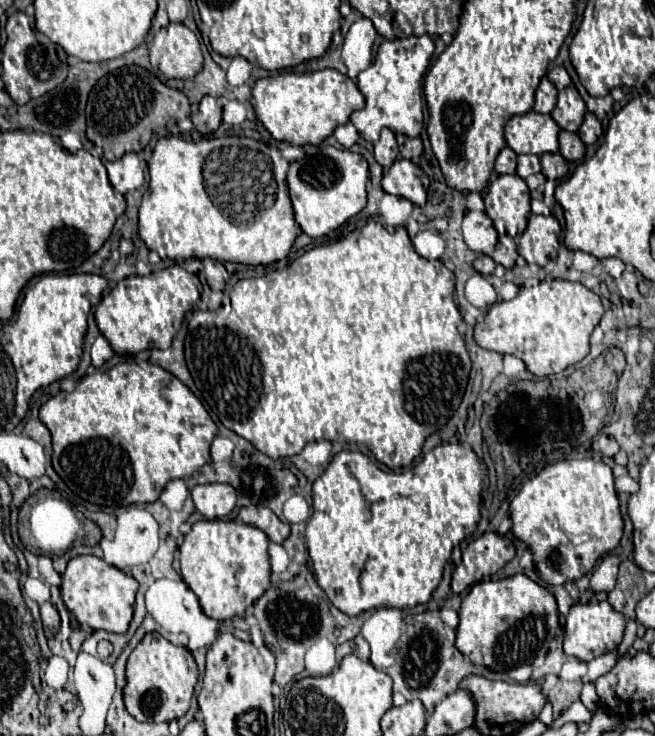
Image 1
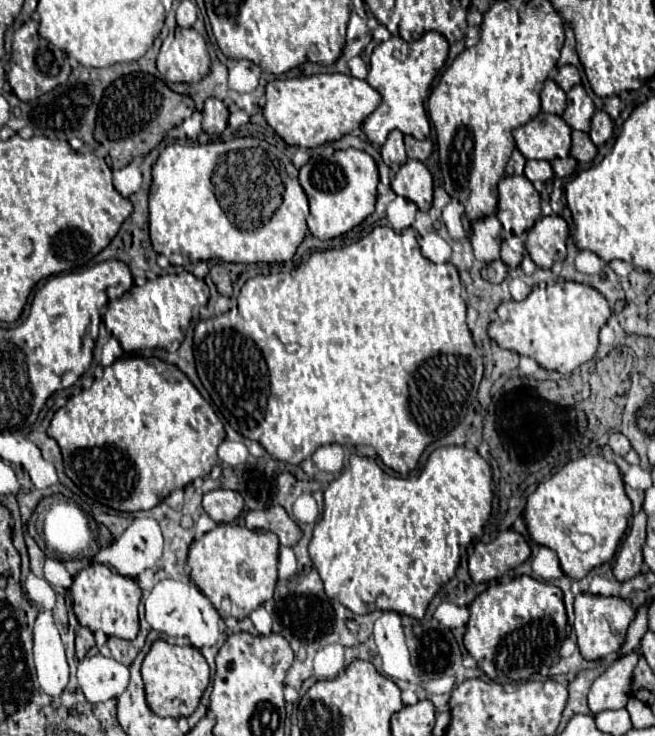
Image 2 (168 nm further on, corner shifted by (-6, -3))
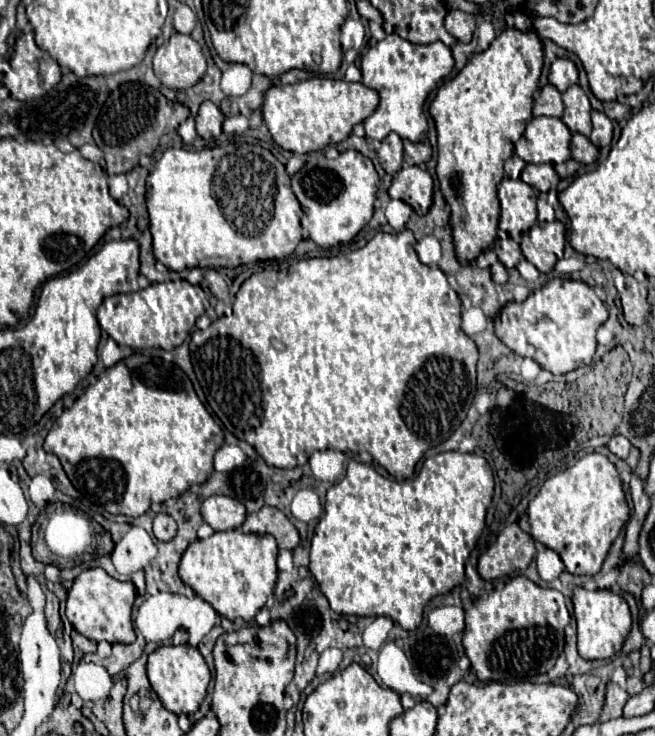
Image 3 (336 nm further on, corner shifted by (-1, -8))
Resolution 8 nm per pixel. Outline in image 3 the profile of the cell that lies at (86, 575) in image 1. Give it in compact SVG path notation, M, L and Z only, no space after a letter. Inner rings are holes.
M88 568L74 580L72 588L68 590L66 618L76 632L94 642L108 640L110 644L114 642L130 644L136 640L132 626L134 600L136 600L136 588L132 582L120 582L108 576L102 568Z

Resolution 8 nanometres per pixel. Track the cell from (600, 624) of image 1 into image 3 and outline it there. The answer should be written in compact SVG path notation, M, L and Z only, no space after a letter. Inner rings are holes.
M574 588L574 618L578 624L578 652L586 660L606 660L616 656L632 628L632 614L628 602L614 590L586 590Z

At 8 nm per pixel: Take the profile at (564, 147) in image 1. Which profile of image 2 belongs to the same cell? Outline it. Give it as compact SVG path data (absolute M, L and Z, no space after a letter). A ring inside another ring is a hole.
M573 131L573 143L571 143L571 155L577 159L577 161L593 161L595 155L597 155L597 147L593 145L593 141L589 139L587 133L583 131Z

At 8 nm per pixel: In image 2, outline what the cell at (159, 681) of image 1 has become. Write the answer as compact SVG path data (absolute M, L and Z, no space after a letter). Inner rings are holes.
M157 639L141 663L141 675L145 683L145 697L155 715L161 717L189 717L209 685L209 665L199 649L171 645Z

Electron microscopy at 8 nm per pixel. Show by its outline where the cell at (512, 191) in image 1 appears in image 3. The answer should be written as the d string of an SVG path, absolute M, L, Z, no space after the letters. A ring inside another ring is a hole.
M504 178L498 184L500 198L500 230L504 230L512 240L520 242L522 234L536 224L536 192L522 180Z

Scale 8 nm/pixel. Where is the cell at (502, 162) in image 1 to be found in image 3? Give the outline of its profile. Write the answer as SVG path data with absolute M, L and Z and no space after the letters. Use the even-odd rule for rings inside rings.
M512 156L512 158L506 162L506 174L508 174L510 178L520 178L520 172L522 172L524 166L526 166L524 160L520 160L518 156Z

